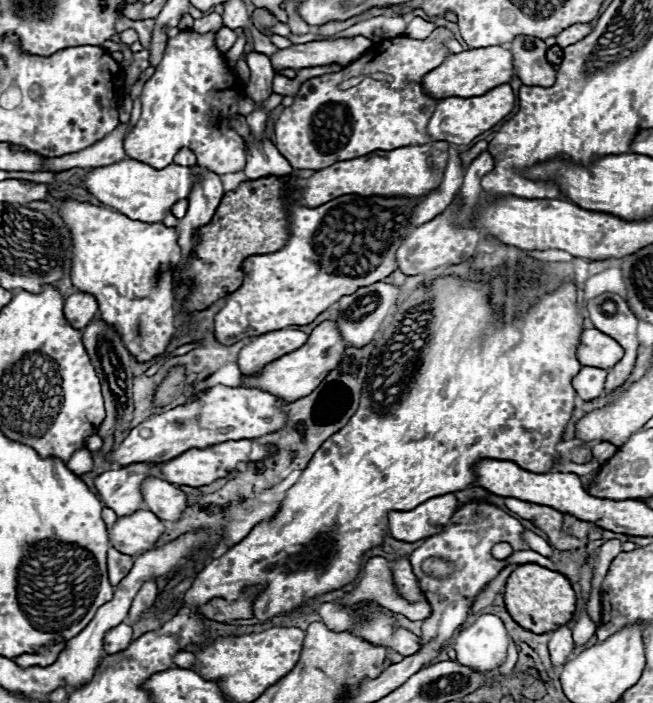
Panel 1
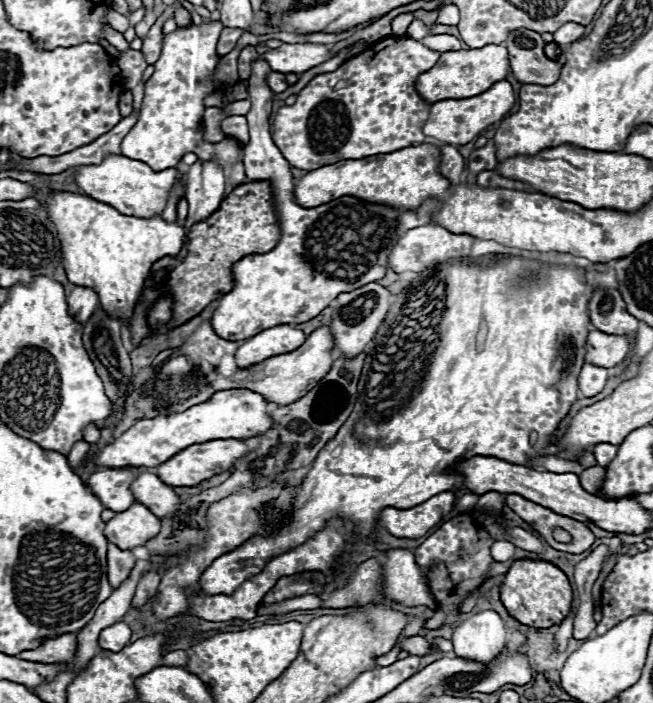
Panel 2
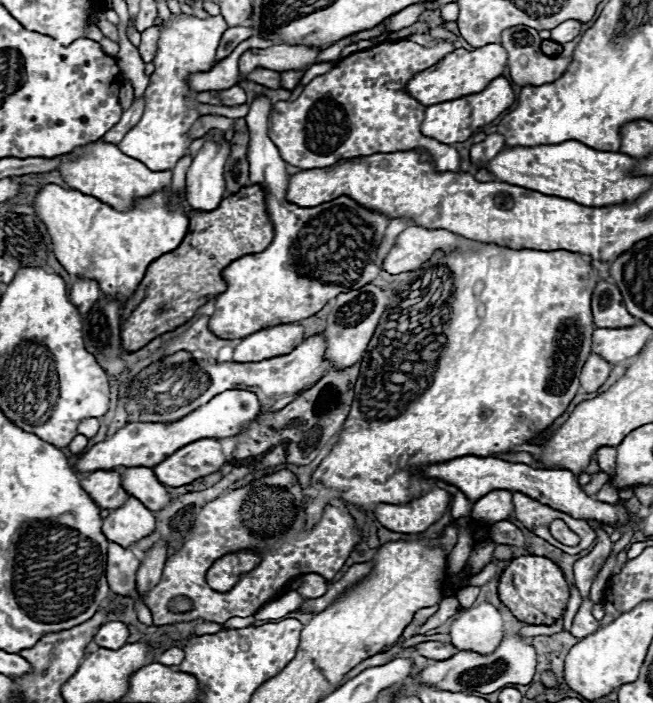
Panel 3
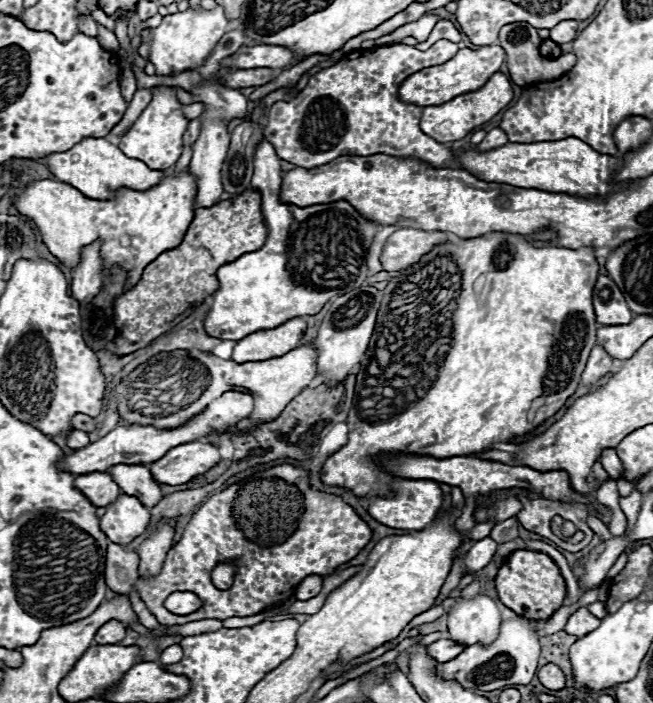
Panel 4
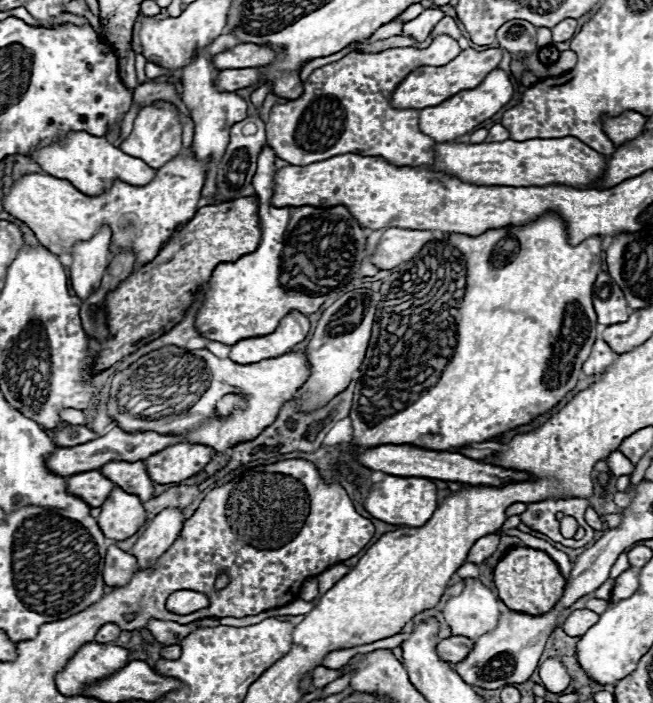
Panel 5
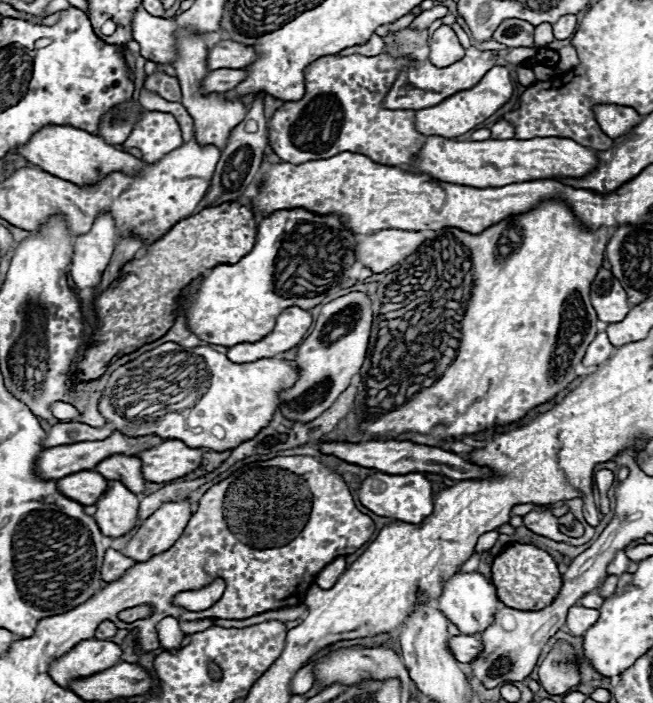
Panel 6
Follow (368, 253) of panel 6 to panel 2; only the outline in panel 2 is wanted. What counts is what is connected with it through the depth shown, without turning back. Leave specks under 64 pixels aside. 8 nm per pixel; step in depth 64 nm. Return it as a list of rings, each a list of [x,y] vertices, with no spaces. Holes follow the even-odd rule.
[[[438,224],[418,226],[418,228],[408,230],[398,240],[398,246],[394,246],[394,250],[390,252],[390,268],[394,272],[398,272],[398,274],[402,274],[402,272],[422,272],[422,270],[432,268],[432,266],[436,266],[440,262],[470,256],[470,250],[472,250],[474,242],[476,242],[474,236],[470,236],[470,234],[454,234],[454,232],[448,232],[444,226],[438,226]]]

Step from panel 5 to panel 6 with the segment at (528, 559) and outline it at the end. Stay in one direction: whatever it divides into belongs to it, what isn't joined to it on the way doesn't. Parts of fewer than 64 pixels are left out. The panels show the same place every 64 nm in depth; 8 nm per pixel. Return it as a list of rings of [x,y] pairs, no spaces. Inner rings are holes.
[[[512,544],[500,552],[492,564],[492,584],[498,590],[498,598],[516,610],[542,610],[552,604],[562,588],[562,576],[554,558],[532,544]]]

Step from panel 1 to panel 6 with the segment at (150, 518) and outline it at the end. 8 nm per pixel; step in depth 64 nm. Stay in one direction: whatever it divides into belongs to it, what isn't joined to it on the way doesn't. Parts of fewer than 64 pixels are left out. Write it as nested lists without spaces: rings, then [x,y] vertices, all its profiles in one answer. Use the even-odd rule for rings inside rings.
[[[108,480],[108,490],[98,500],[98,512],[94,514],[104,536],[118,538],[128,534],[136,526],[140,496],[132,494],[118,480]]]

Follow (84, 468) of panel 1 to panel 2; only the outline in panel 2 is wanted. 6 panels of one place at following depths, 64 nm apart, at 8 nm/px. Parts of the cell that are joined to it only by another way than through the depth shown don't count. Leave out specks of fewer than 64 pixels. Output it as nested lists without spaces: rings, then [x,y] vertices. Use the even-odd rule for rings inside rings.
[[[76,442],[74,444],[74,450],[68,454],[68,464],[72,468],[82,468],[86,464],[86,458],[88,458],[88,450],[90,450],[90,444],[88,442]]]

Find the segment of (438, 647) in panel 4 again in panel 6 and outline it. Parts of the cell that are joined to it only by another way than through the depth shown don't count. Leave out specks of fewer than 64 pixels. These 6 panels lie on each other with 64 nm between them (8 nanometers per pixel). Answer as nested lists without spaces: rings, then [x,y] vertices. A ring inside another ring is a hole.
[[[458,634],[454,638],[448,640],[448,648],[454,654],[454,658],[458,662],[470,662],[470,658],[474,658],[474,654],[480,654],[482,650],[482,642],[478,636],[466,636],[466,634]]]

